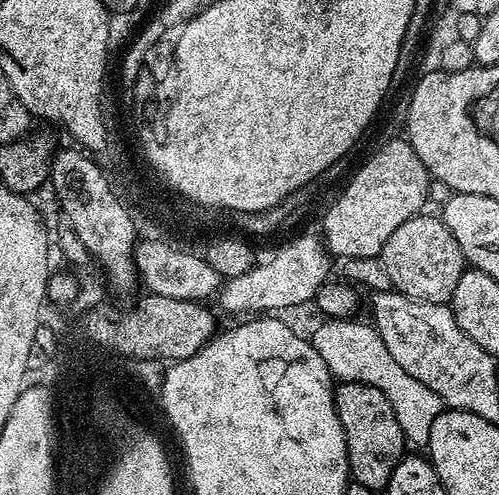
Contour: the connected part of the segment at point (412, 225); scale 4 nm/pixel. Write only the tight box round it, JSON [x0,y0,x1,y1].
[378,214,466,304]

